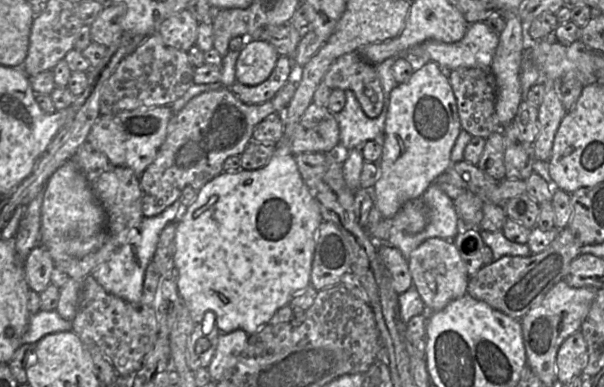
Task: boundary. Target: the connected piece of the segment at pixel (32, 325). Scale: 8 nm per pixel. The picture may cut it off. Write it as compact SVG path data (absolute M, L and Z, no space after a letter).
M40 310L35 314L30 314L29 326L22 337L21 345L35 344L45 335L71 329L72 322L62 318L56 310Z

